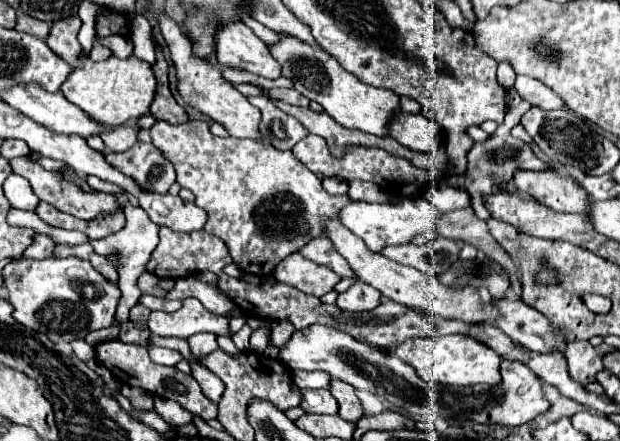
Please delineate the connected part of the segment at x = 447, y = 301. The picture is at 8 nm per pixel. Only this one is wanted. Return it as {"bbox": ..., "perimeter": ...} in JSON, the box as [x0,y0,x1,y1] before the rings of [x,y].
{"bbox":[322,218,498,324],"perimeter":[[[334,218],[324,220],[324,232],[322,234],[328,240],[332,240],[336,250],[348,260],[350,268],[354,270],[354,274],[362,282],[374,286],[376,290],[382,292],[382,296],[388,296],[398,304],[404,304],[404,306],[410,306],[410,308],[416,308],[416,310],[422,310],[422,312],[430,312],[430,314],[436,314],[436,316],[442,316],[442,318],[458,318],[458,320],[468,322],[468,324],[482,322],[482,320],[494,322],[496,316],[498,316],[496,310],[492,308],[492,304],[480,304],[476,288],[462,288],[462,290],[448,288],[448,286],[442,286],[436,280],[436,276],[426,276],[426,274],[420,274],[418,270],[414,270],[410,266],[396,264],[394,260],[388,260],[386,256],[368,250],[368,246],[358,236],[354,236],[348,228],[344,228]]]}

